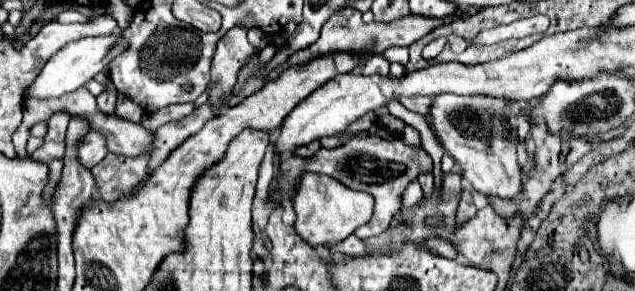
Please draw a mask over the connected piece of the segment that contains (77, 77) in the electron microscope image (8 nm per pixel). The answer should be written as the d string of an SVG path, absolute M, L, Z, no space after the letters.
M108 35L108 37L84 37L80 41L72 41L70 45L66 45L64 49L60 49L60 53L52 55L48 59L48 63L40 69L38 77L32 81L32 85L26 87L24 91L24 103L28 99L54 99L54 97L62 97L66 93L76 91L78 87L82 87L84 83L88 83L90 79L94 79L94 75L98 75L100 71L104 71L108 67L108 63L120 55L126 49L126 41L118 35Z

